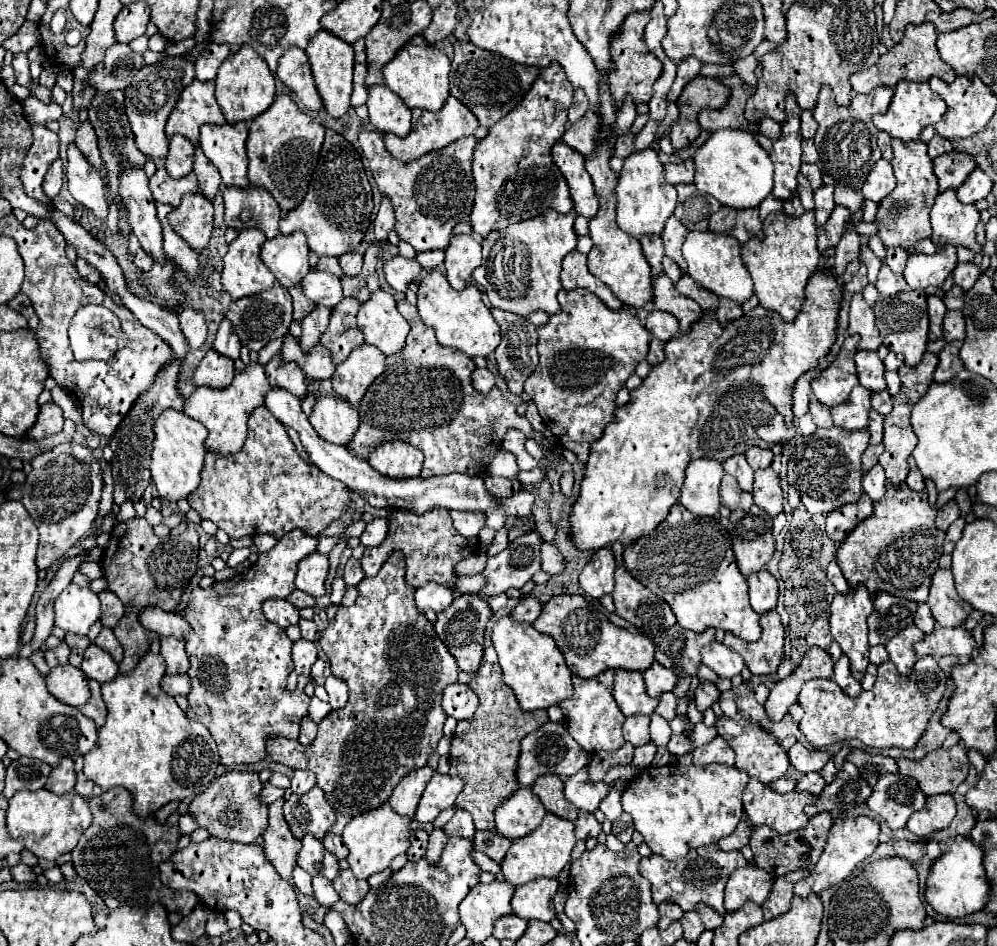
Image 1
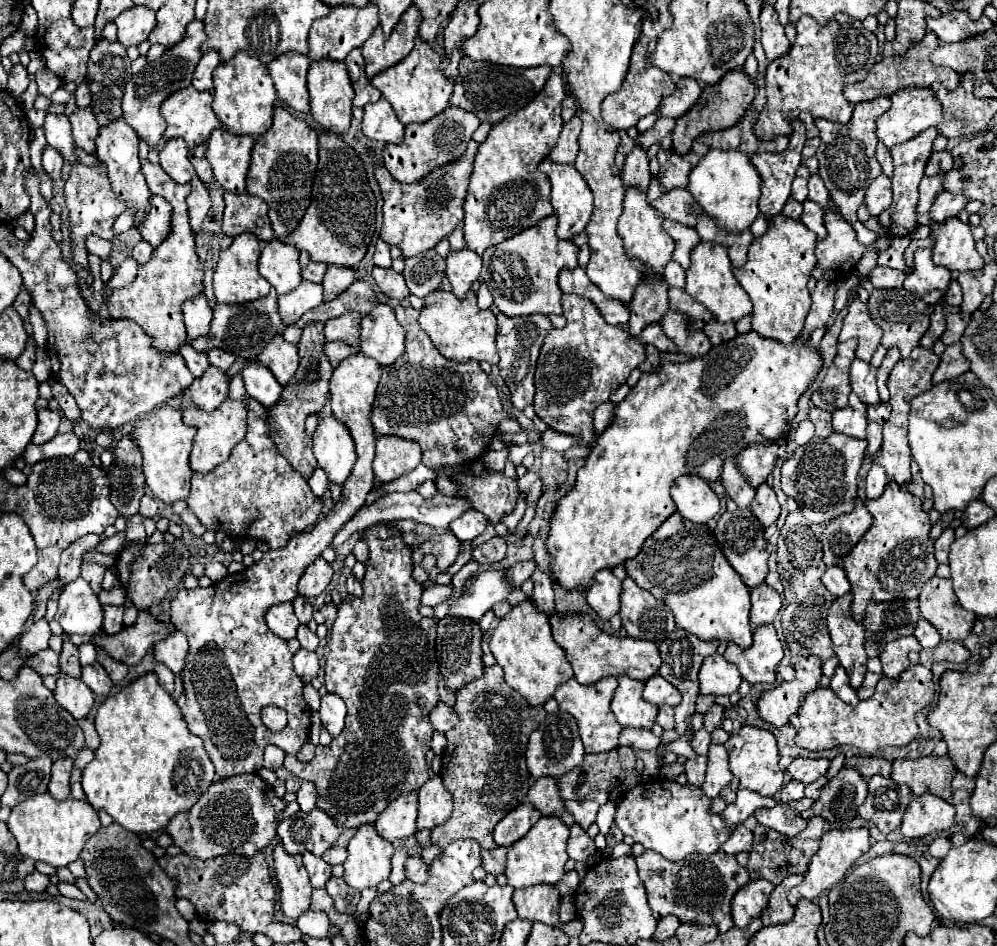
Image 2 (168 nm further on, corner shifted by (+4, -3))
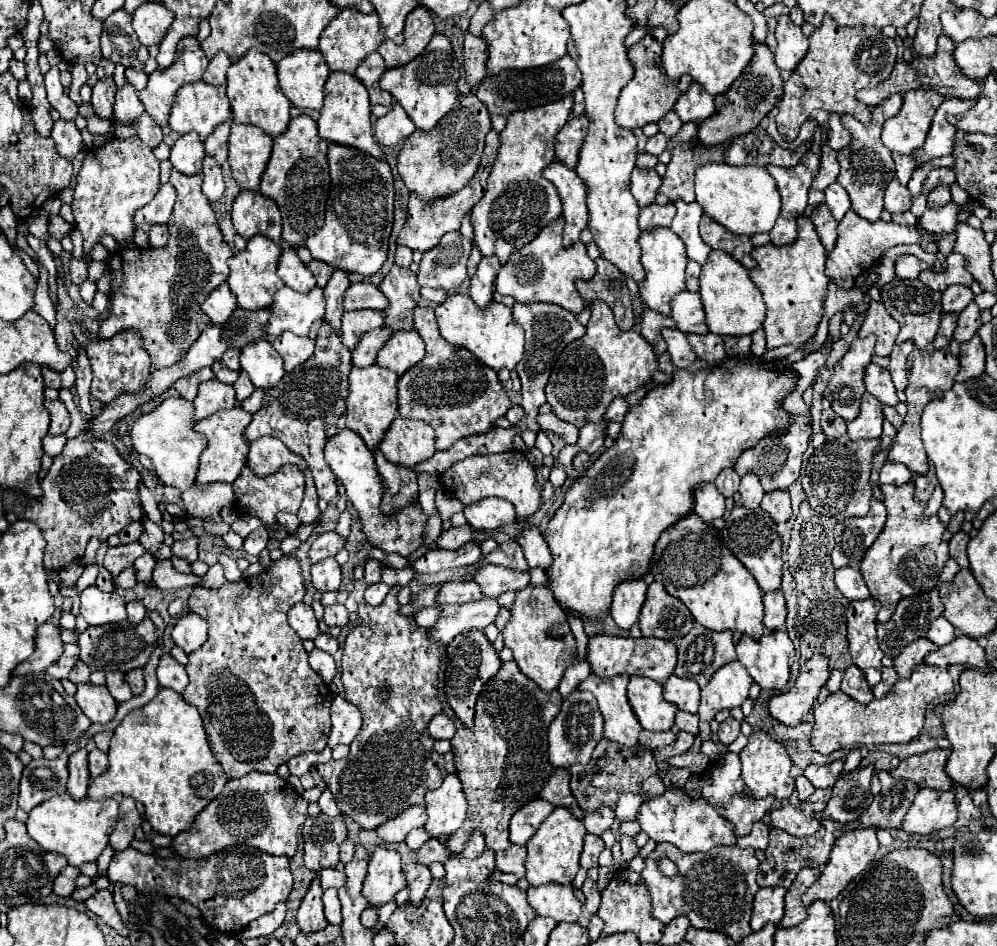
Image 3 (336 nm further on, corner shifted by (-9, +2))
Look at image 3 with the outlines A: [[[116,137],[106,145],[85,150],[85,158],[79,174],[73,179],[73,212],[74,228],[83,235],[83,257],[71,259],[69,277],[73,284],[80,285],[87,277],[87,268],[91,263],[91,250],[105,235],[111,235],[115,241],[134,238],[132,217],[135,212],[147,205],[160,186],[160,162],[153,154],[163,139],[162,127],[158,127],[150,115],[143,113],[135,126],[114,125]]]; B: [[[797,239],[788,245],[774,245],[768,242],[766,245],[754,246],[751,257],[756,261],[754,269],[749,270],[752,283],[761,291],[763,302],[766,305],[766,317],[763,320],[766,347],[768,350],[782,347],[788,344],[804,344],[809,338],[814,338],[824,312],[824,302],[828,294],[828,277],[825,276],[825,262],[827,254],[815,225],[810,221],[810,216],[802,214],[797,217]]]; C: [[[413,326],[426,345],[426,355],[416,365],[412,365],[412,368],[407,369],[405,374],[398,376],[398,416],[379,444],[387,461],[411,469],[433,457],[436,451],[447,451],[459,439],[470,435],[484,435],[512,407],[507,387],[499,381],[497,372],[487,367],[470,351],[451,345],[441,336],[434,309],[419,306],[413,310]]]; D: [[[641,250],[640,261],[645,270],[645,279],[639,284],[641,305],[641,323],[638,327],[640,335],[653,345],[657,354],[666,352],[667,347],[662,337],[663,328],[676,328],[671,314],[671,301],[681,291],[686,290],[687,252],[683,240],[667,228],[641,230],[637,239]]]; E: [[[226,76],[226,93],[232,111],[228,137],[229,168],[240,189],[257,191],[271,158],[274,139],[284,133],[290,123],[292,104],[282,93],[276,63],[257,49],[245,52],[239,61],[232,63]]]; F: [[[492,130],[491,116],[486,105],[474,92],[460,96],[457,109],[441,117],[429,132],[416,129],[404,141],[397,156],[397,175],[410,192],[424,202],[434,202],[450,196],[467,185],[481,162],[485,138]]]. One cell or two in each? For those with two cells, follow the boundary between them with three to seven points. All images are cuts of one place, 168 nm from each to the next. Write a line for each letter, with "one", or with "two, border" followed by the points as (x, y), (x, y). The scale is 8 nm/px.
A: two, border (116, 139), (137, 138), (151, 150)
B: one
C: two, border (398, 416), (424, 420), (432, 428), (435, 436), (434, 448), (436, 450)
D: two, border (643, 301), (647, 307), (654, 311), (669, 314)
E: two, border (232, 121), (254, 124), (273, 139)
F: one

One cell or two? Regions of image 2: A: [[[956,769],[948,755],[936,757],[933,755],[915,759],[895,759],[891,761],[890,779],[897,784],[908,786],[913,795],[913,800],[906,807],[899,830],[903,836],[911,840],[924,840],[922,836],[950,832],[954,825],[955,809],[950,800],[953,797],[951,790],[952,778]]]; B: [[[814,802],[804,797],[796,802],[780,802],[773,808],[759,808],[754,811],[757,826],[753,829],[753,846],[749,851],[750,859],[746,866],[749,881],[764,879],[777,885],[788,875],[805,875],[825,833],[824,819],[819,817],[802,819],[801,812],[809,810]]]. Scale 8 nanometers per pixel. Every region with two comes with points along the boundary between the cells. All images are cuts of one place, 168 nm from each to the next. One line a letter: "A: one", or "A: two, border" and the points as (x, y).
A: two, border (913, 797), (930, 792), (949, 801)
B: two, border (807, 820), (804, 828), (792, 836), (784, 835), (766, 825), (757, 823)

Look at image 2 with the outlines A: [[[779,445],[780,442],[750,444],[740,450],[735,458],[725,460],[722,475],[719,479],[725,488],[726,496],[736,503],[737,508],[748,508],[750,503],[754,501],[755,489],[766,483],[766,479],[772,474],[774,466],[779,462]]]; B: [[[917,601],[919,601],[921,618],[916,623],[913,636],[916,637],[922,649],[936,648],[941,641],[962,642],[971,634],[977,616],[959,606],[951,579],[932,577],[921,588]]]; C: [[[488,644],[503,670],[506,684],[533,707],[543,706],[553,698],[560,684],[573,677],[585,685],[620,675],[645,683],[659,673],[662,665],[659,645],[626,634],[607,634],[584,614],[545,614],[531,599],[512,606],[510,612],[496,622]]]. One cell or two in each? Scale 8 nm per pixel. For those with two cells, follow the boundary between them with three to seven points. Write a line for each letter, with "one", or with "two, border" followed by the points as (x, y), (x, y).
A: two, border (735, 458), (736, 468), (744, 480), (754, 489)
B: two, border (921, 617), (925, 618), (935, 628), (943, 640)
C: two, border (550, 614), (548, 618), (552, 637), (563, 650), (565, 659), (574, 676)

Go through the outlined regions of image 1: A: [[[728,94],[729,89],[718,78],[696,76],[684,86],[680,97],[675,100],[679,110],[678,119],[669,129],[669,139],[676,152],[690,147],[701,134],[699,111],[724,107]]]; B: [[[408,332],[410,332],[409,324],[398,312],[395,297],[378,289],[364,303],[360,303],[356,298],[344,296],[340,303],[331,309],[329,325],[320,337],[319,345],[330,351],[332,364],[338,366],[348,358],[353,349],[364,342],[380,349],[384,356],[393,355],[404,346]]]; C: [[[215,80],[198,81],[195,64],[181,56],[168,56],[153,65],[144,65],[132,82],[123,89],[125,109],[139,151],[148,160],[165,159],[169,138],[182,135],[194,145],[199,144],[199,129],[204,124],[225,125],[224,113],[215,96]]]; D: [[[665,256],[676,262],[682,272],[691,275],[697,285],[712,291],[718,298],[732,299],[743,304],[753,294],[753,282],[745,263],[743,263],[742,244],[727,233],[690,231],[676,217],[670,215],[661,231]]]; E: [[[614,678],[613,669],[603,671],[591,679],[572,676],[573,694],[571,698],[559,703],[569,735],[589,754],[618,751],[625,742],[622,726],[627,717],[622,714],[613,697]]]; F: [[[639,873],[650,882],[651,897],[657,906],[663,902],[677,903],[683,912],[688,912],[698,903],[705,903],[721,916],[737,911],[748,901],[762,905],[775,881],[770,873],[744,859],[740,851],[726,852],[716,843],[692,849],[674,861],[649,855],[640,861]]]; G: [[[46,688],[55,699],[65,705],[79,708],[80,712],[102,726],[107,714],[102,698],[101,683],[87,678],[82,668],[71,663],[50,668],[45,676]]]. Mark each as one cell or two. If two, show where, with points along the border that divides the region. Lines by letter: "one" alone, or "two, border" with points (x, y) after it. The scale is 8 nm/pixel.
A: one
B: two, border (361, 303), (355, 318), (357, 327), (365, 341)
C: two, border (194, 77), (181, 91), (177, 102), (167, 117), (164, 131), (169, 137)
D: two, border (687, 232), (684, 235), (680, 250), (686, 263), (685, 271)
E: one
F: two, border (748, 864), (736, 868), (725, 882), (722, 905), (726, 911)
G: two, border (87, 678), (86, 681), (90, 694), (87, 700), (78, 707)

